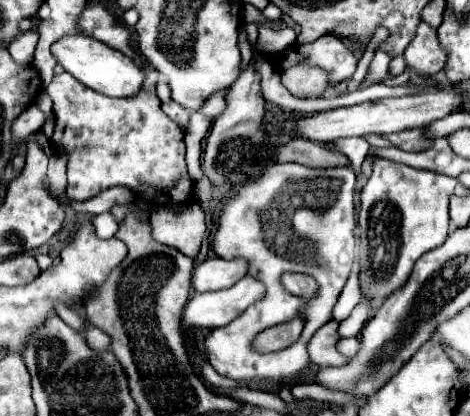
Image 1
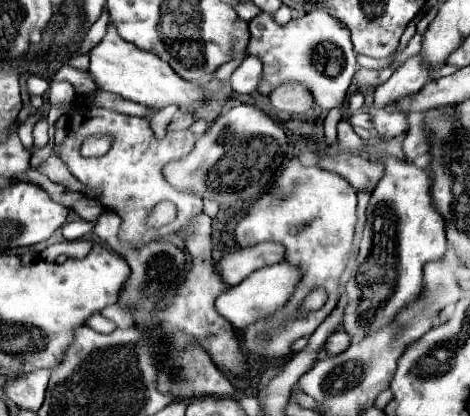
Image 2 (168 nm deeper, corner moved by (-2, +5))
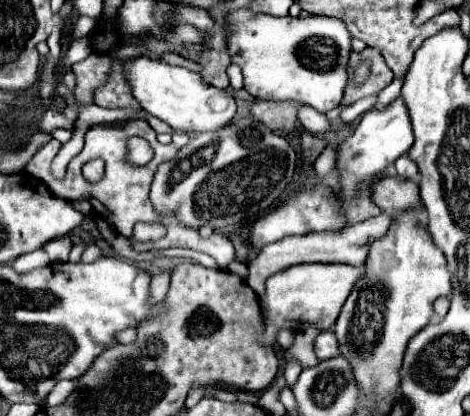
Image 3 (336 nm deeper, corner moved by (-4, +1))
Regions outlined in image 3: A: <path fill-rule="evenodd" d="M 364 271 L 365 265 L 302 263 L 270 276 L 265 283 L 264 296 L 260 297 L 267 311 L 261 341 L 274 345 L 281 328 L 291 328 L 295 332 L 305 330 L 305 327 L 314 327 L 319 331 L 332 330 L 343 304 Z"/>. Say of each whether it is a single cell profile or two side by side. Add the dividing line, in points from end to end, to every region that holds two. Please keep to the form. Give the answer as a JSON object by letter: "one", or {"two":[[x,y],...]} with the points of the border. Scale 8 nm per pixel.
{"A":"one"}

